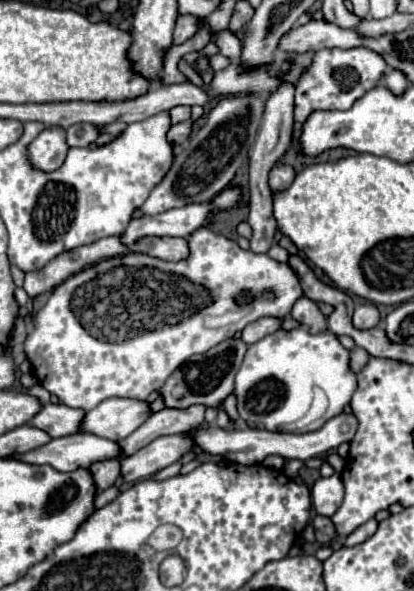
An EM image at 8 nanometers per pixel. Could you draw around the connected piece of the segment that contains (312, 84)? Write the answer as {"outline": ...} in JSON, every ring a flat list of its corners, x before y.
{"outline":[[324,48,312,54,310,66,300,74,296,84,296,108,294,120,304,122,314,110,348,110,368,90,372,90,386,74,384,60,380,54,364,48]]}

